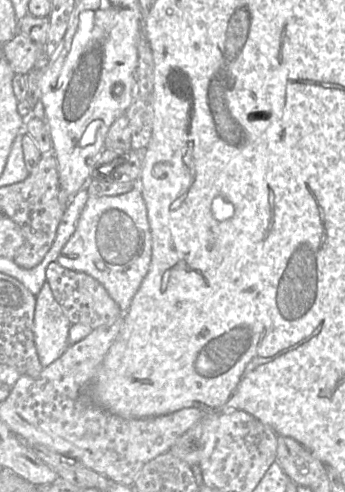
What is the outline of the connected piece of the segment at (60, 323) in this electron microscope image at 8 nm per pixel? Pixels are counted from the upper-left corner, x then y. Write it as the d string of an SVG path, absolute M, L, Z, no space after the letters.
M45 281L36 296L33 321L34 342L43 368L59 358L69 346L70 325L50 285Z

